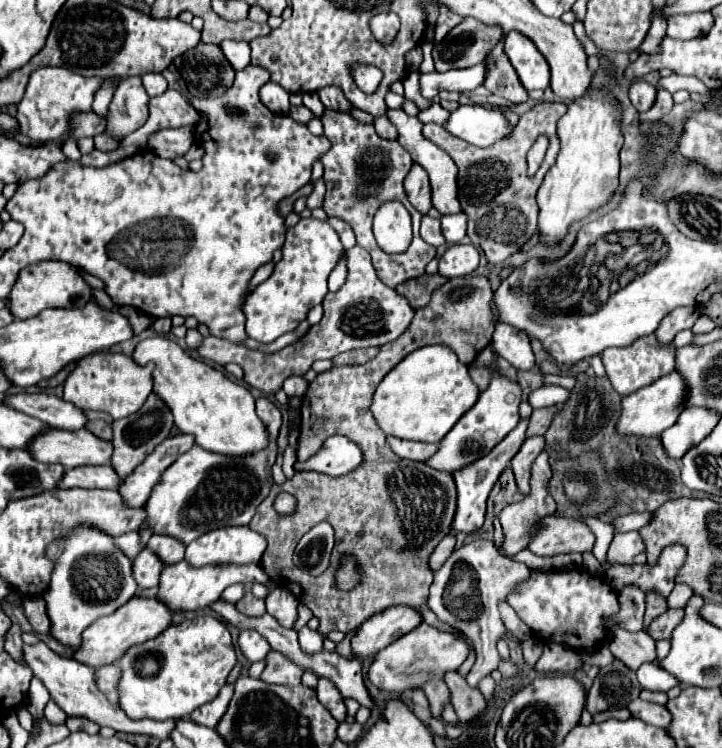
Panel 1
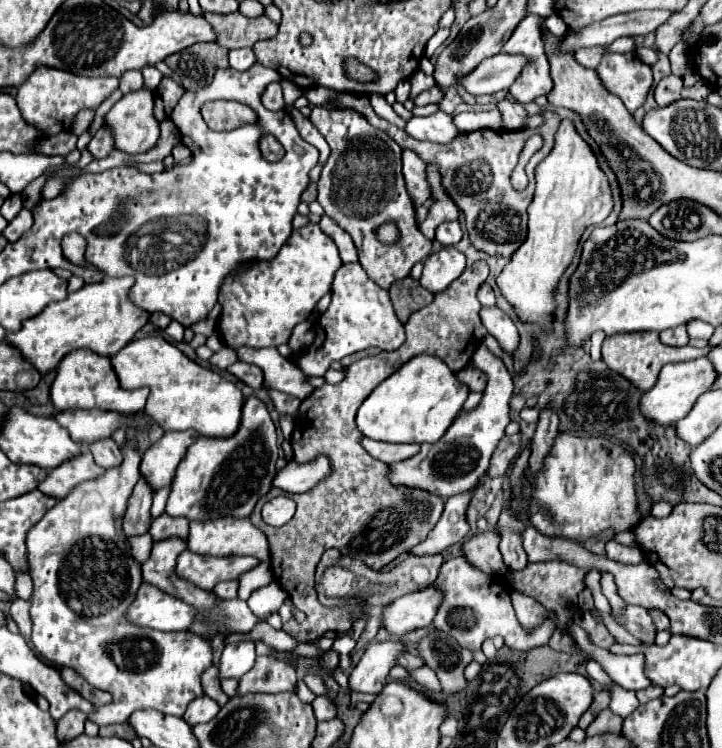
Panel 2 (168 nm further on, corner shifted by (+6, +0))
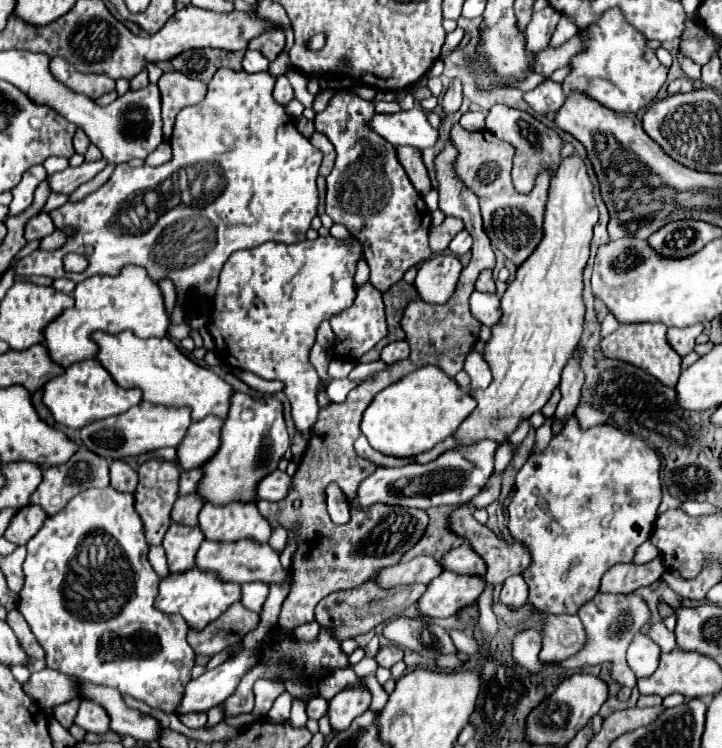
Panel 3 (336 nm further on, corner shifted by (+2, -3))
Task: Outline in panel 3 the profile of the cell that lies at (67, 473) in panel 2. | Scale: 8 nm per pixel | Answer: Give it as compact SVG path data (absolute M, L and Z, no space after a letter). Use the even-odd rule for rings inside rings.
M81 447L65 465L43 469L43 481L37 487L37 491L31 495L29 505L39 505L51 517L53 513L61 511L69 503L69 499L73 499L81 491L91 489L91 487L103 489L107 485L109 485L109 463L103 457L91 453L87 447Z

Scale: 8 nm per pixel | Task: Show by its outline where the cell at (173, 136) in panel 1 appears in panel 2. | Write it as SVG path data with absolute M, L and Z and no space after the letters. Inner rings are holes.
M145 88L113 104L105 122L115 136L115 148L137 154L151 150L159 140L159 122L153 116L153 94Z

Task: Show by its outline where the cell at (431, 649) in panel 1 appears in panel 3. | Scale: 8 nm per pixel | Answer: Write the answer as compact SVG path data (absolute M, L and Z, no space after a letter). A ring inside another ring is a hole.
M361 681L357 687L349 687L343 689L339 695L335 695L329 701L329 725L333 731L343 731L351 725L351 721L355 717L359 717L371 703L371 693L365 685L365 681Z

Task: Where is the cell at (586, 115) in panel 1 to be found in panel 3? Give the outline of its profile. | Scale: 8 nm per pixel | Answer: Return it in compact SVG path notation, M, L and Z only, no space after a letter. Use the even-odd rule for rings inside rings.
M577 155L563 159L549 187L543 241L517 269L515 279L501 297L503 317L499 325L491 327L491 339L483 347L483 359L493 373L493 381L487 389L471 391L477 407L457 429L457 447L483 439L495 441L497 447L505 445L519 423L541 411L559 385L561 371L583 333L583 267L589 259L589 243L597 219L593 185L583 159Z

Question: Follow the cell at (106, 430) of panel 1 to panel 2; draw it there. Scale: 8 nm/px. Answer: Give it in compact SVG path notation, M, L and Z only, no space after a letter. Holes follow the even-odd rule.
M103 438L103 442L93 442L89 446L89 452L93 454L95 462L103 468L113 468L113 466L121 464L121 460L123 460L121 452L119 452L119 446L109 438L107 440Z

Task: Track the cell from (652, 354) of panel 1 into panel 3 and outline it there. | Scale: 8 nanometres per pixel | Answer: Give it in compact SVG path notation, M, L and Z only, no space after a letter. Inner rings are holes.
M659 323L619 325L617 331L613 331L611 335L607 335L601 341L601 347L603 347L603 353L607 357L621 359L621 361L627 361L631 365L637 365L639 369L643 369L649 375L657 377L663 385L675 387L677 385L677 379L679 379L679 373L681 373L681 357L667 343L665 331L667 331L667 327L665 325L659 325Z

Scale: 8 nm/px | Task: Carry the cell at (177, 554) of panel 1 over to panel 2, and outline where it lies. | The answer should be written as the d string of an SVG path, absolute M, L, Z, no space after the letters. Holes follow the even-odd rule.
M161 514L153 524L151 524L151 538L153 542L159 542L159 540L167 540L167 538L187 538L187 532L189 532L189 522L187 518L169 518L167 514Z

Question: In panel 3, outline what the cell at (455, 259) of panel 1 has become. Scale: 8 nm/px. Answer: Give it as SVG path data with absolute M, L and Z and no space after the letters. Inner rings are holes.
M439 253L427 259L417 273L415 289L419 293L419 299L425 303L447 303L447 299L453 295L459 273L461 273L461 261L453 253Z

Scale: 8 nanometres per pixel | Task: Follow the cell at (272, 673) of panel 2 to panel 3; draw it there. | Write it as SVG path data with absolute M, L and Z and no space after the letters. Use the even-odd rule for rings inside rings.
M257 665L255 669L251 669L251 673L247 673L239 681L239 687L235 689L235 693L231 697L227 697L227 701L223 701L223 715L225 717L235 717L235 715L253 711L253 699L255 699L253 683L263 677L263 671L265 671L265 667Z

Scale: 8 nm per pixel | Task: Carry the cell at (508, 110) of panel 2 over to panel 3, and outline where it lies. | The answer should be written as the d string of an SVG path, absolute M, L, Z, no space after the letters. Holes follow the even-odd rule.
M493 105L487 115L487 129L495 133L499 139L511 143L515 147L515 159L513 159L513 183L515 189L521 193L529 193L535 187L535 177L541 171L551 171L551 177L555 175L559 163L561 163L561 147L563 139L549 129L547 125L541 125L535 117L527 115L525 111L517 111L505 105Z

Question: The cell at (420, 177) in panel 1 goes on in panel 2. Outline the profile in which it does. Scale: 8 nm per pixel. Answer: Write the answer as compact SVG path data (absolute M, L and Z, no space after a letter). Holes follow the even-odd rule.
M403 150L403 176L413 204L421 206L429 198L429 186L425 182L425 162L411 150Z

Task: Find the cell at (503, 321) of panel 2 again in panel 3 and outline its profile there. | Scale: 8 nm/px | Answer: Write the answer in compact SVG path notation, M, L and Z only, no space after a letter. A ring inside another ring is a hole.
M473 291L471 299L471 313L475 319L487 327L493 327L501 319L501 307L499 307L499 295L497 293L479 293Z

